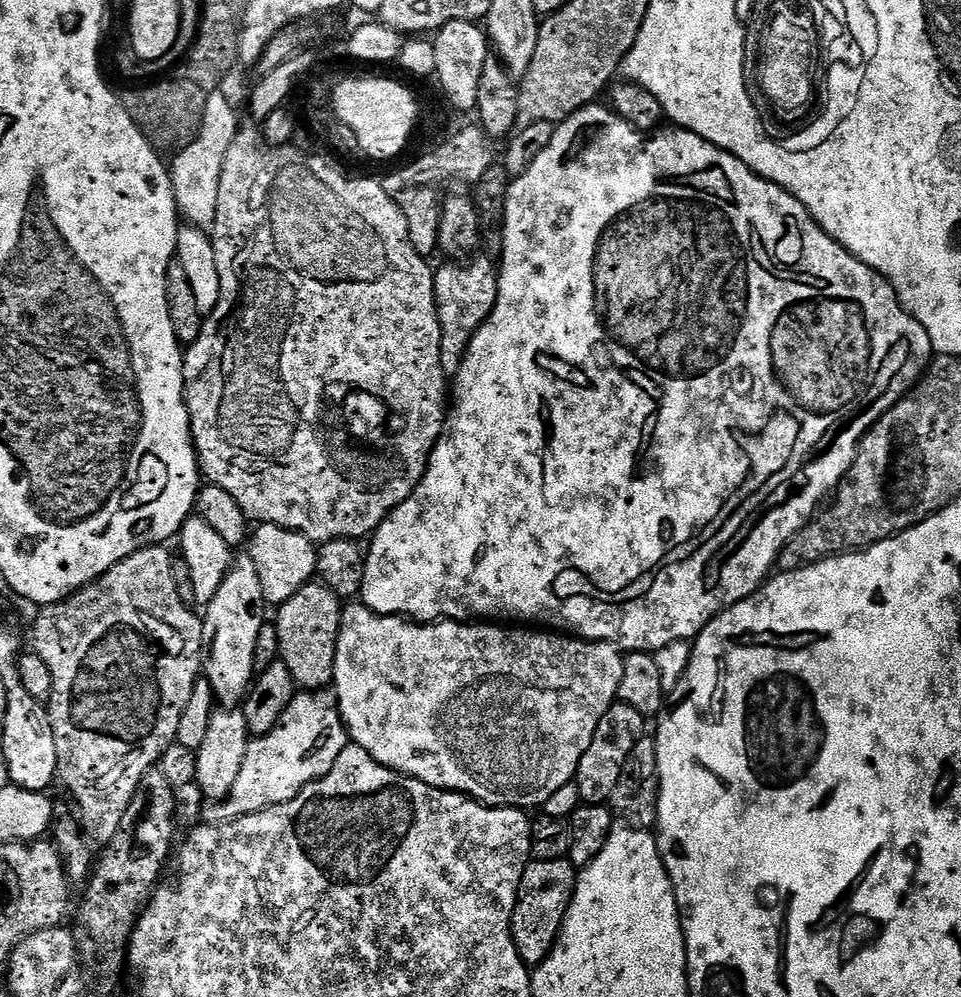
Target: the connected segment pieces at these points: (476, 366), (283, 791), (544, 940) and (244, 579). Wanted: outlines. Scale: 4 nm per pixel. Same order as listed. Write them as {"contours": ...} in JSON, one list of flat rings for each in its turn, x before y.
{"contours":[[[589,106,578,110,568,120,556,125,554,138,550,146,542,150,526,174,515,177,509,183,506,210,504,211,504,239,500,260,498,256,498,298,488,320,474,334,470,346,464,355,462,366,450,384,450,407,446,412,444,432,438,438,434,450,428,459,428,469,418,482,416,489,391,514,381,522,371,537,372,552,367,553,364,565,364,585,359,599,370,610,380,616,403,616,413,622,435,622,437,620,458,620,472,622,477,618,504,618,509,616,512,622,527,622,532,626,547,626,552,630,563,630,582,640,601,640,615,644,625,653,650,652,670,646,670,642,686,640,695,641,703,630,716,617,732,604,737,604,750,594,760,589,761,584,773,575,780,559,780,551,796,533,804,529,821,511,822,505,835,493,837,486,844,481,844,476,854,462,860,448,860,439,869,432,886,414,916,387,925,375,926,369,934,359,932,343,922,330,922,326,900,304,888,281,870,266,866,266,856,256,850,255,847,248,832,237,827,236,811,214,794,198,777,184,770,184,761,176,751,172,740,159,710,142,698,134,679,126,664,126,659,130,645,134,630,126,611,107]],[[328,690,297,691,274,730,249,739,242,770,238,770,238,782,234,782,230,794,215,805,215,819,220,822,236,820,275,804,290,802,306,785,331,770,348,743,348,729,340,719,335,695]],[[568,858,532,860,524,867,512,915,512,941,525,964,529,966,541,964,552,952,552,947,560,937,577,879,578,869]],[[237,555,232,569,226,574,218,594,206,606,203,613,204,651,202,653,202,676,210,682,217,701,243,701,254,680,254,646,258,646,258,630,266,622,266,601,258,582,258,570,251,555]]]}

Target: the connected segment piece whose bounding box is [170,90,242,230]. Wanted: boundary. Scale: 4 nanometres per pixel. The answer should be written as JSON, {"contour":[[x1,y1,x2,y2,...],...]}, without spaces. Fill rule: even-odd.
{"contour":[[224,90,209,91,207,96,198,116,200,133,170,160,172,189,177,209,191,227,203,230,211,229,218,214,218,182,222,178,222,162,226,162,226,150,230,150,242,124,236,117,235,106,228,101]]}

